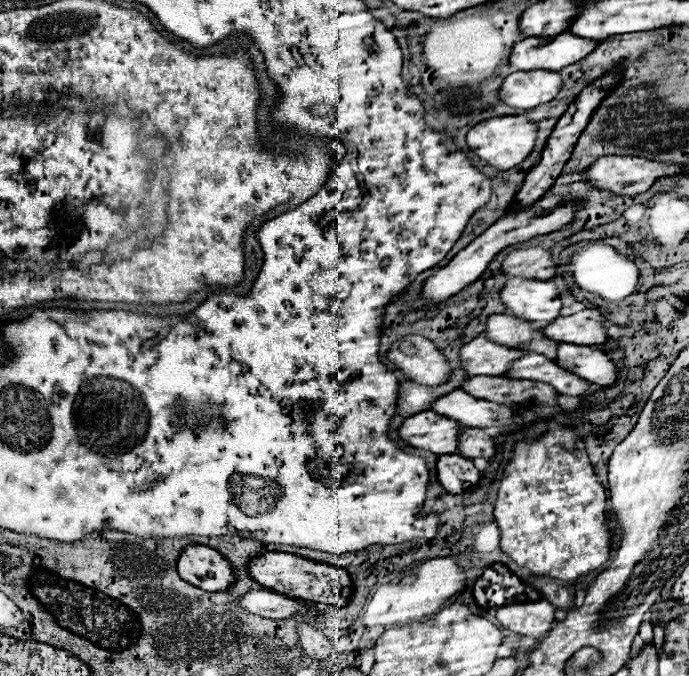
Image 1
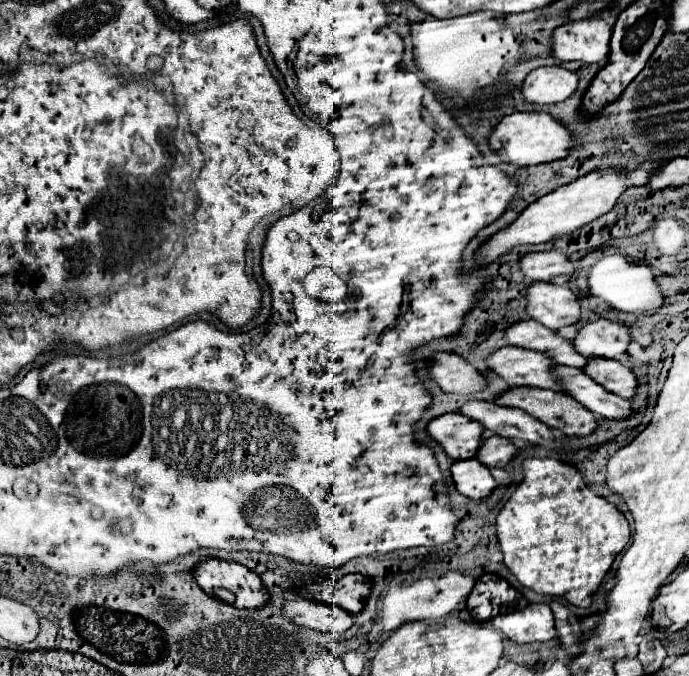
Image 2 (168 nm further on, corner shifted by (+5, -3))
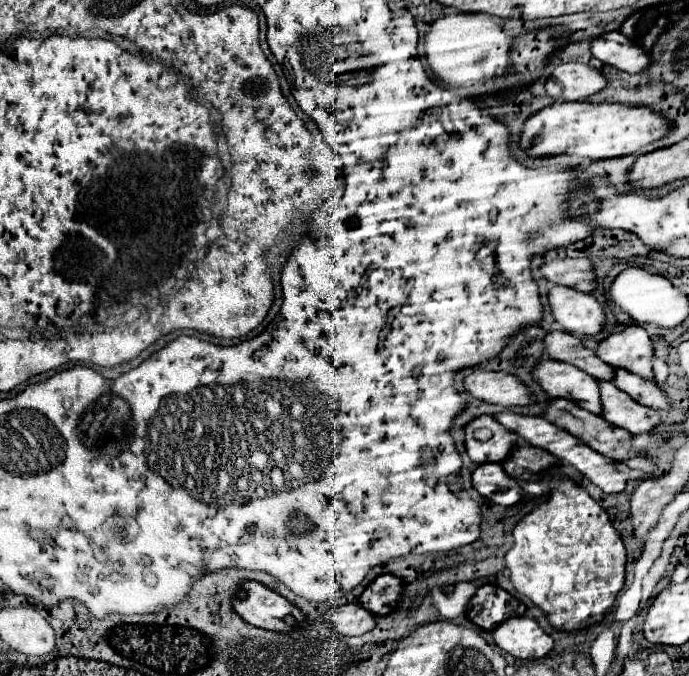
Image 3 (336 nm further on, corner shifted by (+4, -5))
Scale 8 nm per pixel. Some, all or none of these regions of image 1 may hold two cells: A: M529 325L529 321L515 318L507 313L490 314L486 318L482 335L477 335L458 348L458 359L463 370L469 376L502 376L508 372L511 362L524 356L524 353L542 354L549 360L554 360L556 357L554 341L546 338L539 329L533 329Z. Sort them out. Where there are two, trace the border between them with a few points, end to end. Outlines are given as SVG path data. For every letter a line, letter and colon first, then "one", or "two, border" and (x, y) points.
A: two, border (482, 335), (497, 343), (516, 347), (524, 352)

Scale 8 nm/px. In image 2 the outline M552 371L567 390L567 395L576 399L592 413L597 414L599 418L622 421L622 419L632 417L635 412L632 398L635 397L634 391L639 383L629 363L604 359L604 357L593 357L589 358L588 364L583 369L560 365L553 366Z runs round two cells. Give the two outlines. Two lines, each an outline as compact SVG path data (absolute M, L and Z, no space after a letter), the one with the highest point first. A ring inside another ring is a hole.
M593 357L589 358L583 370L596 383L615 395L631 401L635 397L634 391L639 383L629 363L604 359L604 357Z
M560 365L553 366L552 371L567 390L567 395L597 414L599 418L622 421L632 417L635 412L631 400L606 390L584 373L583 369Z

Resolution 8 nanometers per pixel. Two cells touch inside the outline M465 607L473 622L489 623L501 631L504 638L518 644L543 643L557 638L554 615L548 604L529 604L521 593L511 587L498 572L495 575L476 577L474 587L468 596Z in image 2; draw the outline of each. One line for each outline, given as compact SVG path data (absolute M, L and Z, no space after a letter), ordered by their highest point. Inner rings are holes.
M498 572L495 575L476 577L474 587L468 596L465 607L473 622L490 623L505 612L513 612L529 605L521 593L511 587Z
M529 604L490 620L504 638L518 644L543 643L557 638L554 615L548 604Z

